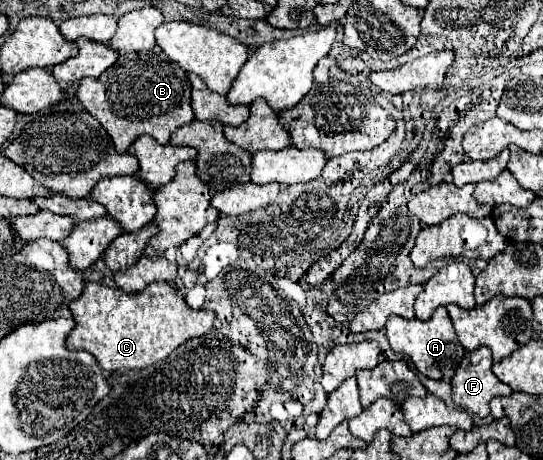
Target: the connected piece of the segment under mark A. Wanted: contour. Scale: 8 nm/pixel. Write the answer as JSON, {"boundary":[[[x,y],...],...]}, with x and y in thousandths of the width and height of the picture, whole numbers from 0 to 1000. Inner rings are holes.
{"boundary":[[[808,667],[790,698],[772,698],[772,693],[746,693],[735,685],[716,689],[709,707],[709,728],[720,746],[720,759],[727,767],[750,772],[761,793],[790,824],[808,824],[808,828],[831,828],[838,802],[849,793],[849,780],[856,772],[856,759],[849,754],[838,715],[831,707],[827,680],[820,667]]]}

